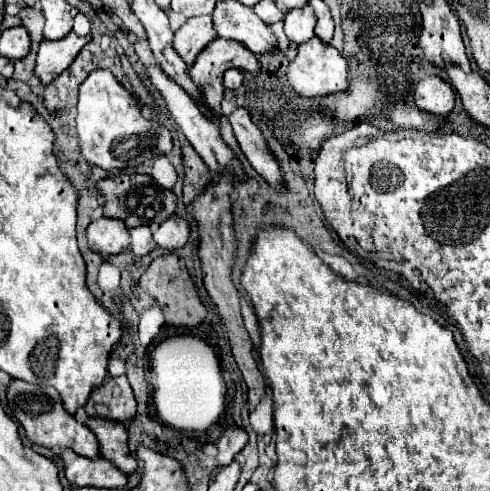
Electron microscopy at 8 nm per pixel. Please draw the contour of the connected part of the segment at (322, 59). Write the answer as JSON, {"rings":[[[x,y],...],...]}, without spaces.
{"rings":[[[313,36],[311,40],[299,44],[297,56],[295,60],[287,66],[285,72],[291,88],[305,98],[313,98],[313,96],[327,96],[327,94],[335,94],[335,92],[343,92],[347,90],[347,62],[345,58],[331,46],[321,42],[317,36]]]}

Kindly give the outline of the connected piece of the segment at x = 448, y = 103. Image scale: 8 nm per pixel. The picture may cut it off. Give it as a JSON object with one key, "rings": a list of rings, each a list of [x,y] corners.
{"rings":[[[425,76],[415,88],[415,106],[431,114],[449,114],[455,104],[453,88],[439,76]]]}

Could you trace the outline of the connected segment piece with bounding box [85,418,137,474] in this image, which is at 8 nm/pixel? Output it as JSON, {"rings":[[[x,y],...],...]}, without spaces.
{"rings":[[[87,418],[85,426],[97,436],[99,452],[103,458],[111,460],[123,474],[131,474],[137,468],[137,460],[127,448],[127,430],[123,422],[107,418]]]}

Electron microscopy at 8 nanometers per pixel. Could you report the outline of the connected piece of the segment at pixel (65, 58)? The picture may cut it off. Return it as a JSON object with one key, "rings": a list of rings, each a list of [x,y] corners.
{"rings":[[[69,32],[65,38],[59,42],[47,42],[43,40],[37,52],[37,62],[35,62],[35,76],[41,80],[43,86],[47,86],[53,78],[57,78],[69,64],[75,60],[79,50],[91,40],[91,36],[77,36]]]}

